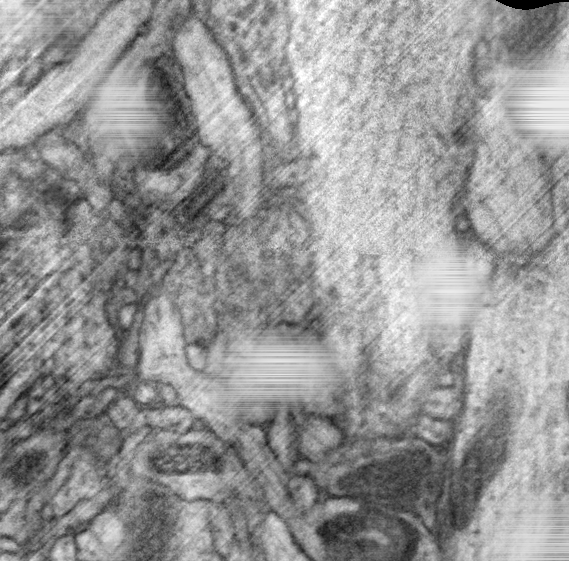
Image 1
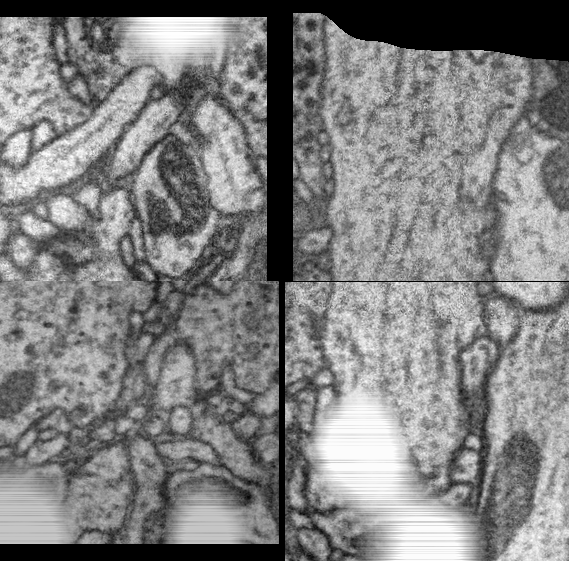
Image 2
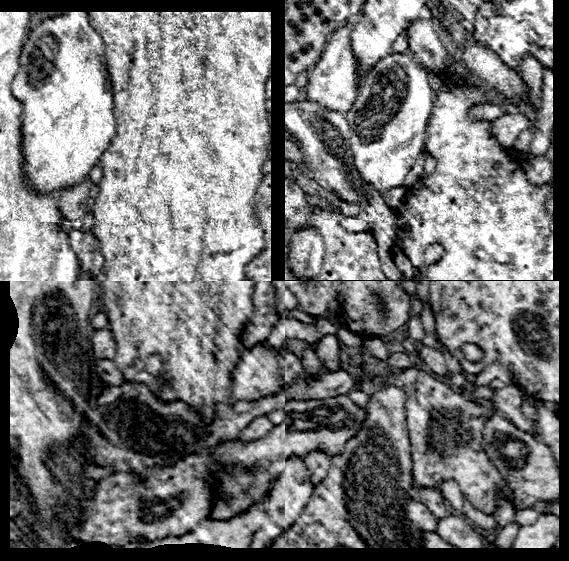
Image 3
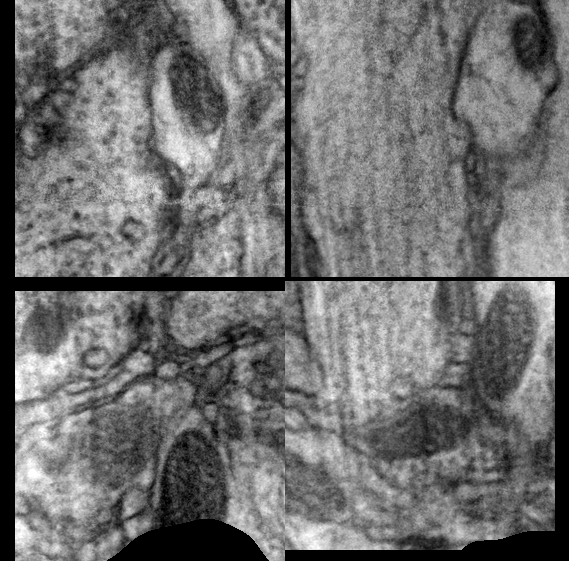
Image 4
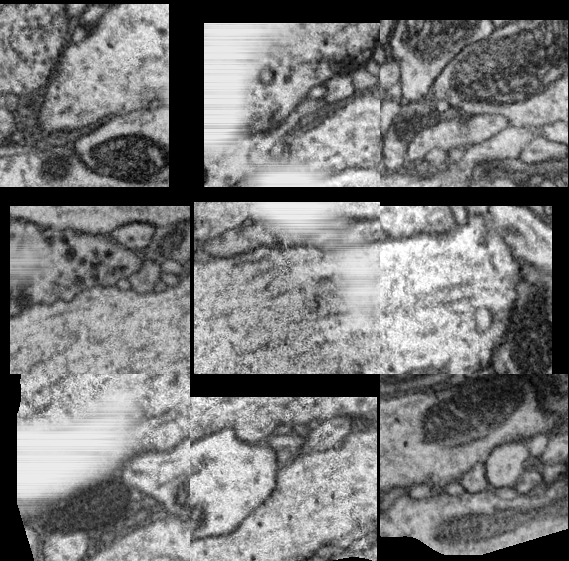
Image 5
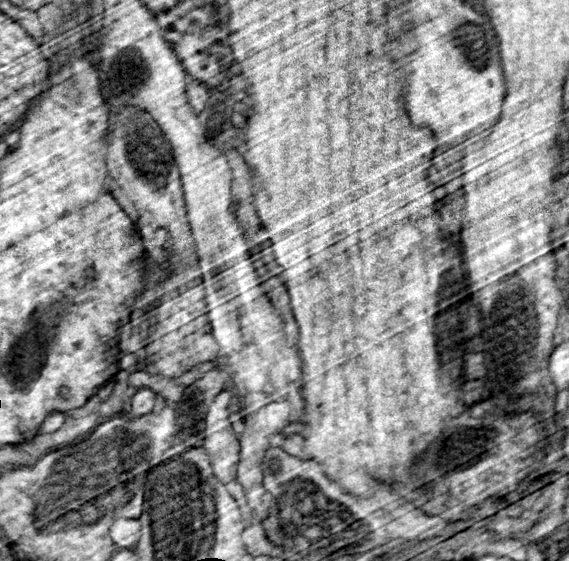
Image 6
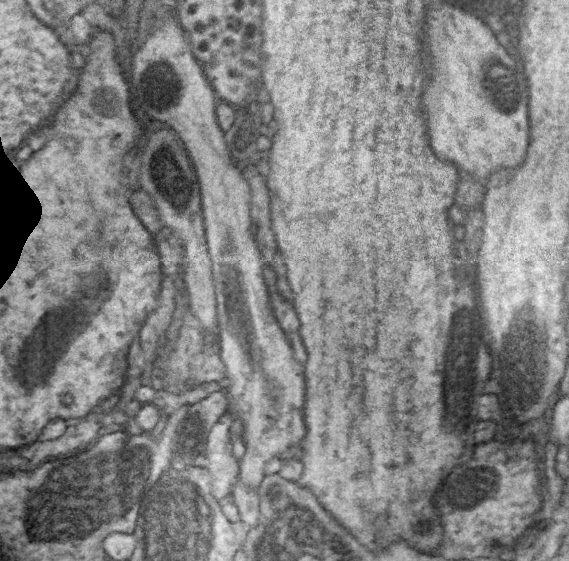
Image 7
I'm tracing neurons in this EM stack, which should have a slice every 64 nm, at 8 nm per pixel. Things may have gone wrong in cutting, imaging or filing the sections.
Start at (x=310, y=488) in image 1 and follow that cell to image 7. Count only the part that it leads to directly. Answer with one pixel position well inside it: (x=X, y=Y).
(x=291, y=470)

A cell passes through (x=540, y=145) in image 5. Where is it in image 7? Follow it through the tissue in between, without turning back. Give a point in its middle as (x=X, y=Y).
(x=250, y=513)

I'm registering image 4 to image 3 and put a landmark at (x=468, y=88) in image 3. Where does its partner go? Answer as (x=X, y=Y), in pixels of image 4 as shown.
(x=109, y=66)

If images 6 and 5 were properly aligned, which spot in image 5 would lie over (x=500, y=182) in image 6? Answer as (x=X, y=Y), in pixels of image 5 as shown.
(x=314, y=491)

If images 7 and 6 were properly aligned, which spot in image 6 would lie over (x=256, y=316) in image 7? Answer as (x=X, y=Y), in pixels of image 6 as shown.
(x=244, y=292)

